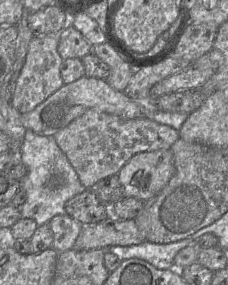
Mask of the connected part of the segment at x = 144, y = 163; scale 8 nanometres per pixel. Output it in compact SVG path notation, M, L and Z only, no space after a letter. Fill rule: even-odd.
M171 149L134 155L119 171L124 197L143 202L155 197L175 173Z

